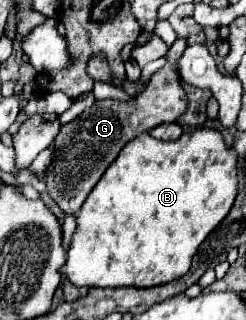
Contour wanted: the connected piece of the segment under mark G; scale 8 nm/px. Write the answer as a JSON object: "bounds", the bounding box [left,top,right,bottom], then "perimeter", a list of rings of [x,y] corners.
{"bounds":[45,63,187,215],"perimeter":[[[167,63],[163,69],[159,69],[151,77],[151,83],[145,87],[145,91],[131,101],[117,101],[117,99],[95,101],[93,107],[85,109],[71,123],[61,125],[53,141],[55,147],[53,161],[45,171],[45,185],[49,197],[57,203],[57,207],[65,215],[75,215],[83,205],[85,197],[101,179],[101,175],[107,171],[107,167],[117,159],[119,151],[131,139],[135,139],[139,133],[151,131],[161,123],[177,121],[177,117],[185,111],[185,107],[187,107],[187,97],[183,87],[179,85],[177,67],[173,63]]]}

